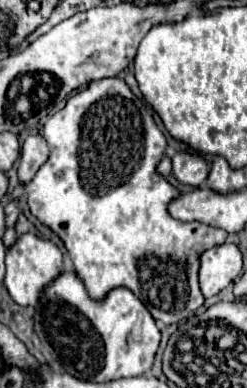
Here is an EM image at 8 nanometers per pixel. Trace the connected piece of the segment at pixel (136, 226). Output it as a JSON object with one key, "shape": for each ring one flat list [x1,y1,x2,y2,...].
{"shape":[[105,77,73,93,61,111,45,119,43,137,51,149,49,159,31,181,19,183,17,187,23,187,29,211,63,239,87,293,93,299,101,299,113,287,127,287,145,303,149,313,165,325,179,323,193,315,203,305,197,277,199,257,203,251,223,245,227,231,197,221,185,223,169,215,167,205,179,197,179,191,157,173,167,139,155,125,147,103,135,97,121,77]]}

